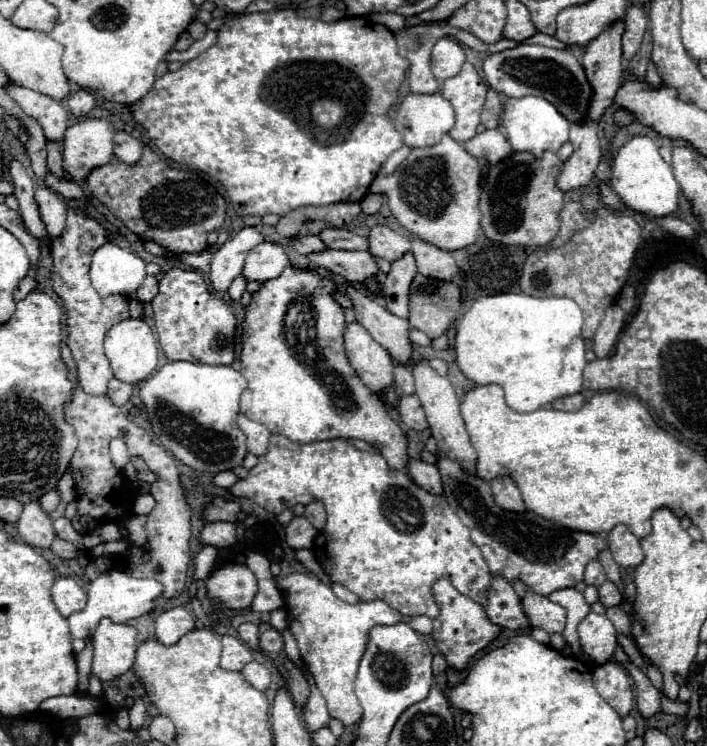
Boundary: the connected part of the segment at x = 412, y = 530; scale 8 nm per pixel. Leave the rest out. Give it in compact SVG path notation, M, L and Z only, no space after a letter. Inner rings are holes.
M274 434L270 438L268 452L260 456L258 464L248 472L248 476L244 480L238 480L230 490L234 496L252 498L258 506L274 514L293 508L296 504L320 500L326 506L328 522L318 532L312 552L332 582L346 586L350 592L358 594L362 602L380 598L406 618L424 614L434 620L438 616L438 606L432 598L430 586L434 580L448 576L452 578L452 584L458 592L466 594L478 604L486 604L490 570L482 558L480 548L472 544L468 528L462 524L456 512L448 508L448 502L442 496L434 496L422 490L404 472L390 470L386 460L376 452L358 450L342 438L296 444L280 434Z

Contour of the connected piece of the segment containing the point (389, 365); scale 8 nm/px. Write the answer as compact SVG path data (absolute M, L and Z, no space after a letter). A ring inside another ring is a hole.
M348 324L344 334L344 346L352 368L372 392L376 392L376 388L392 388L394 362L390 354L372 340L362 324Z

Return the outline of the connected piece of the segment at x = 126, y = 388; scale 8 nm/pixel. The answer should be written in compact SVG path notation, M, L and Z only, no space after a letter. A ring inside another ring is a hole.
M116 378L110 380L110 386L108 386L108 398L112 400L112 404L124 406L124 404L128 404L130 396L132 396L132 384L120 382L120 380L116 380Z

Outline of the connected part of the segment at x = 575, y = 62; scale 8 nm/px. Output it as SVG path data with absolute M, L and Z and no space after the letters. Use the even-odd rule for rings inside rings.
M518 44L516 48L488 56L484 60L484 76L496 92L508 98L540 96L550 104L556 104L556 110L564 112L564 116L568 116L568 120L574 124L584 120L584 112L588 112L592 98L592 86L584 76L584 68L580 68L580 60L568 50L538 44Z

